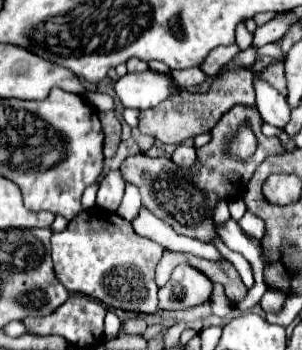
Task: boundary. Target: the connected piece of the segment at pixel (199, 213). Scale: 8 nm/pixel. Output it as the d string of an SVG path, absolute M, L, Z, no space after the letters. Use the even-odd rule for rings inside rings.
M235 105L229 113L225 113L220 121L213 127L213 139L209 145L201 147L201 169L195 167L179 167L167 157L151 159L147 155L135 155L123 161L119 167L125 181L133 183L141 191L143 205L161 221L171 225L177 233L199 239L199 241L213 241L217 237L213 213L219 201L235 201L245 195L245 175L251 179L259 163L263 163L269 155L279 155L286 152L277 137L267 137L261 133L261 115L257 113L257 107L245 107ZM249 124L257 133L257 151L249 161L233 161L225 157L225 145L227 141L237 133L241 125Z

